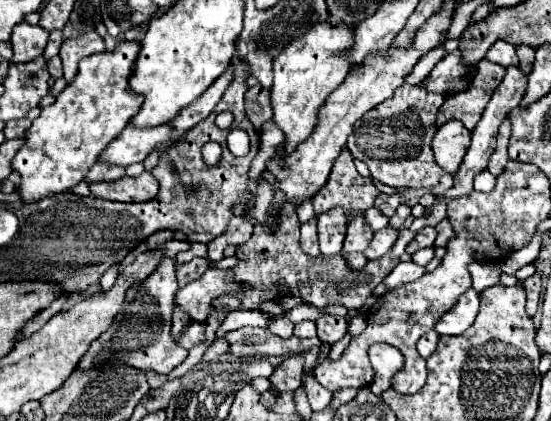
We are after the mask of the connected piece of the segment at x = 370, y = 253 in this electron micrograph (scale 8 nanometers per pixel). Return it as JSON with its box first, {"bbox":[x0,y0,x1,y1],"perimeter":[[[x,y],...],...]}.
{"bbox":[365,226,399,260],"perimeter":[[[391,226],[381,228],[379,232],[375,232],[369,248],[365,250],[365,256],[369,260],[375,260],[375,258],[385,256],[391,250],[391,246],[397,242],[397,238],[399,238],[399,230],[391,230]]]}

